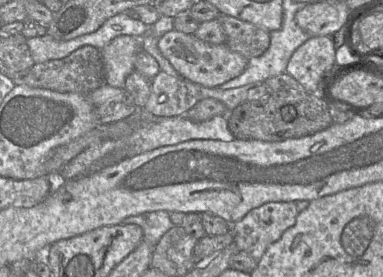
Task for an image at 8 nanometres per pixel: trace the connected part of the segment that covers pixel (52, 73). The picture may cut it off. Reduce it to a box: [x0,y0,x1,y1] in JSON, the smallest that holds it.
[19,46,105,95]

